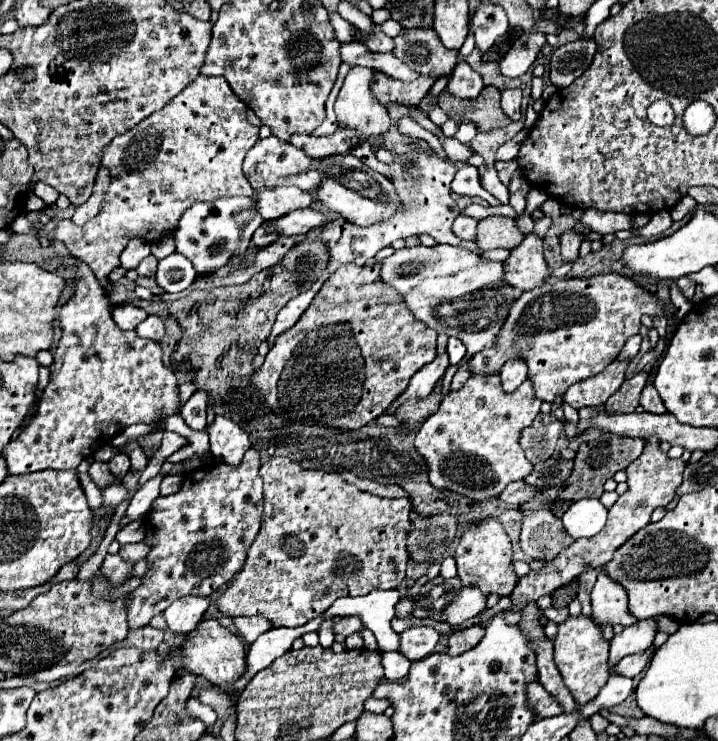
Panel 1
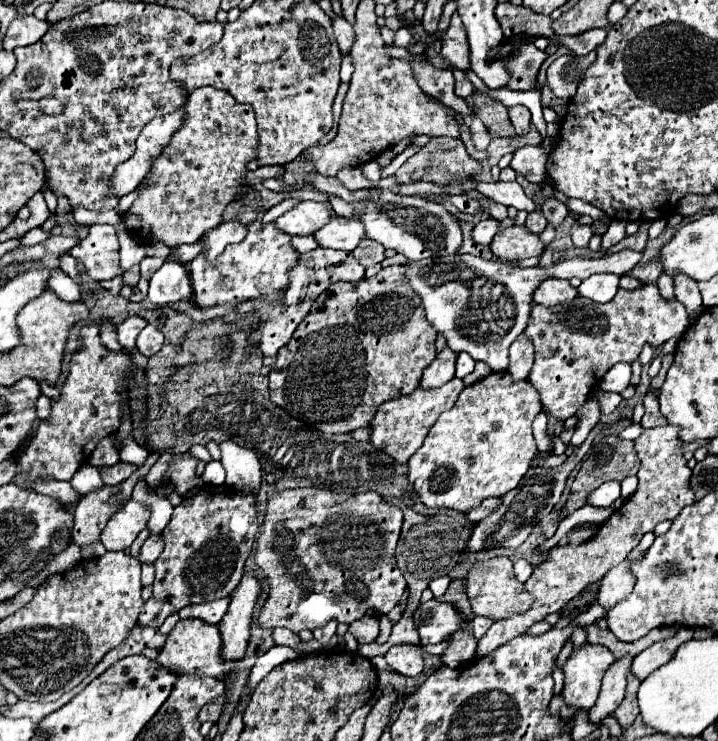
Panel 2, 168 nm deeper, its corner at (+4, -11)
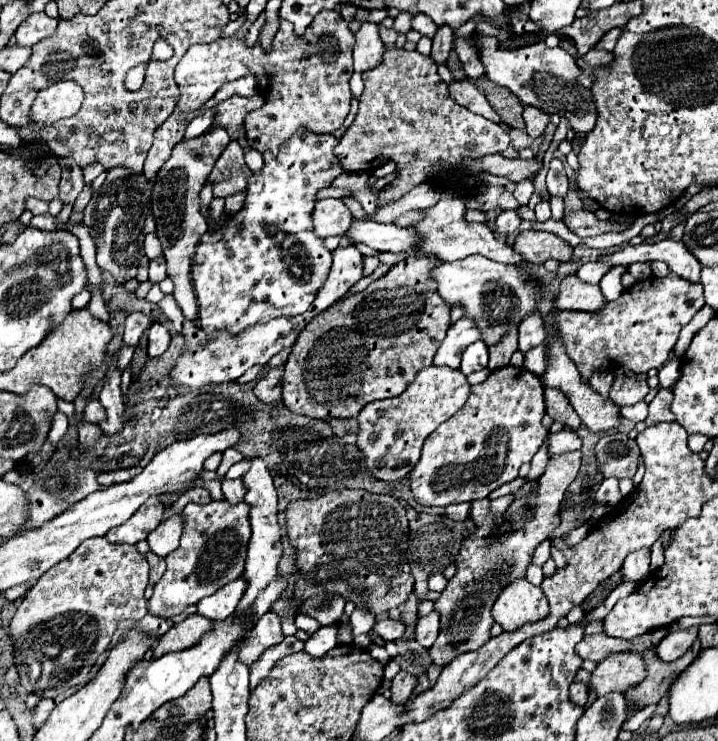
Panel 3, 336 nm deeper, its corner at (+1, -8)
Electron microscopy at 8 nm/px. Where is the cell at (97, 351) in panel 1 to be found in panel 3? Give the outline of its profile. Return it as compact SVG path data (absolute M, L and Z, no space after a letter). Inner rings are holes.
M93 399L93 401L87 403L85 413L83 413L83 419L85 419L85 421L99 425L105 417L107 417L107 415L105 415L105 409L103 409L103 405L101 405L97 399Z

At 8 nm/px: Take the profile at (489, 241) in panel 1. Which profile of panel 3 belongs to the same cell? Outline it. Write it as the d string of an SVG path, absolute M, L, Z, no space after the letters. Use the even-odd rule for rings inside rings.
M521 231L513 249L521 253L529 263L537 265L545 263L547 259L555 259L561 263L573 259L573 247L555 233L547 231Z

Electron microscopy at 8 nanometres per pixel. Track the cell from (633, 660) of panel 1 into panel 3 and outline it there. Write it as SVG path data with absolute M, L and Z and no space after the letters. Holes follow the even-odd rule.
M689 627L685 631L675 631L675 633L669 633L655 649L655 655L657 659L661 661L675 661L679 659L681 655L685 655L691 645L697 641L697 635L699 635L699 627Z

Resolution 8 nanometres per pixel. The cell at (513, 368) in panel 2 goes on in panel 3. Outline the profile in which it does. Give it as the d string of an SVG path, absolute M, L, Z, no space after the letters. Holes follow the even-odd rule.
M533 313L531 317L523 319L519 325L519 351L527 353L527 349L545 343L545 337L547 333L543 327L543 319L539 313Z

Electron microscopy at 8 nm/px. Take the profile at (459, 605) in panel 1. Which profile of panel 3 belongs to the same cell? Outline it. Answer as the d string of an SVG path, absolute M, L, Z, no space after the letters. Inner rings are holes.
M431 611L427 617L421 617L415 627L415 639L425 647L431 649L433 641L439 635L439 613Z

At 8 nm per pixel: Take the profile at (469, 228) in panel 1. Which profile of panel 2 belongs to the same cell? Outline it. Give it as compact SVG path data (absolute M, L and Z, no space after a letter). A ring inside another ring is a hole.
M482 218L474 230L472 230L472 238L476 240L476 244L490 244L490 240L494 238L494 234L498 232L498 220L494 218Z

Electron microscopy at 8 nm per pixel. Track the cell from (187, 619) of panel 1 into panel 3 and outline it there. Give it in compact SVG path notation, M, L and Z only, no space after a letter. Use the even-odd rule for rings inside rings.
M239 577L239 579L223 585L223 589L217 589L213 595L199 601L197 613L211 621L227 619L237 609L237 603L241 601L245 589L247 589L247 581L243 577Z

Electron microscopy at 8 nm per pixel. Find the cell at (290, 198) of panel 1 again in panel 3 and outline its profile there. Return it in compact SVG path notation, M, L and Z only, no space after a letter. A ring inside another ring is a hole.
M321 199L315 205L313 211L313 223L315 223L315 233L319 237L329 237L329 235L345 235L347 229L351 227L353 215L349 213L347 205L341 199Z

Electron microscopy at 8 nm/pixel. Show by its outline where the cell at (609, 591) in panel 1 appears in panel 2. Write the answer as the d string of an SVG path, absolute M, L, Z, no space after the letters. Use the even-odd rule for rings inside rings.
M624 560L616 568L612 568L602 580L600 580L600 590L596 594L596 602L604 606L606 612L610 612L618 602L628 598L634 588L634 576L628 572L630 562Z

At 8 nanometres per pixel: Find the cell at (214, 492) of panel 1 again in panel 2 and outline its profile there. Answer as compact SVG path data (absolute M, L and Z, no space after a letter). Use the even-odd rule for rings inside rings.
M204 486L200 492L196 492L196 496L184 498L178 506L174 506L172 520L162 532L164 552L154 562L156 568L156 580L152 584L154 592L152 598L142 606L142 612L138 616L138 626L160 628L166 616L178 612L188 604L200 604L200 602L210 602L210 600L230 596L242 578L242 568L254 546L256 532L258 532L258 512L256 512L254 494L232 492L230 488L224 486L218 488Z

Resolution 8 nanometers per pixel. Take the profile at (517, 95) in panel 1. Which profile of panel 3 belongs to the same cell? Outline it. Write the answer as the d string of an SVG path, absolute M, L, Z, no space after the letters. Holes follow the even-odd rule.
M525 107L523 119L527 123L527 135L529 137L541 137L545 127L547 127L547 123L549 123L549 115L539 111L537 107Z

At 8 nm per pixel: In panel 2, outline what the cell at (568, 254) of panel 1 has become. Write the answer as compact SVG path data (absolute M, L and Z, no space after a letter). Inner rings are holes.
M574 224L572 226L572 242L574 242L576 248L586 248L590 238L592 238L590 226L582 226L582 224Z

